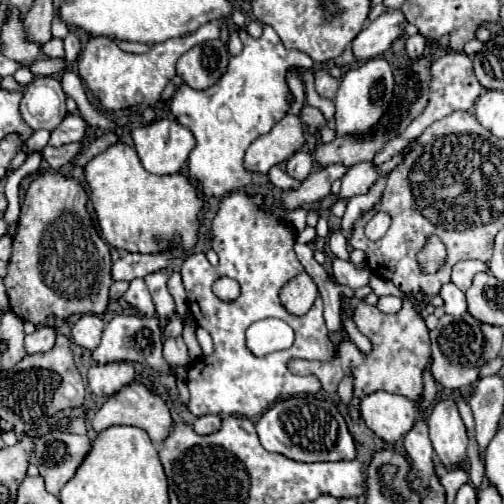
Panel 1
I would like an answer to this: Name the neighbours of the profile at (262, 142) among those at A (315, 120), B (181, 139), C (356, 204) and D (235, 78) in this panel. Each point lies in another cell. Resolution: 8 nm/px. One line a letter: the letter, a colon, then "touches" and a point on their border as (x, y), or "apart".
A: touches (302, 122)
B: apart
C: apart
D: touches (251, 143)

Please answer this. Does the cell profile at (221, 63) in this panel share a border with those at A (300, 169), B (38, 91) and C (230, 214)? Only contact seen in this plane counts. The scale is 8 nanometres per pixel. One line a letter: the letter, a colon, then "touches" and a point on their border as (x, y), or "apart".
A: apart
B: apart
C: apart

